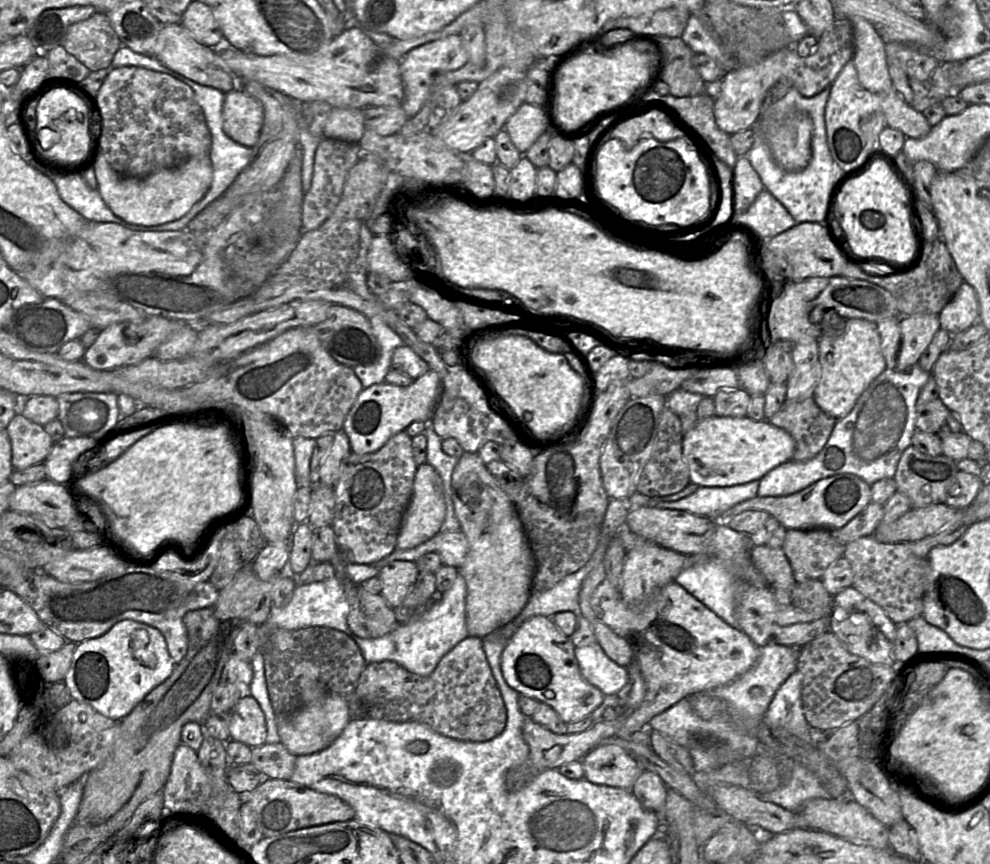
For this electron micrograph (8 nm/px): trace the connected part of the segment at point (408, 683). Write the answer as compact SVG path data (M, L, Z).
M468 636L459 642L428 676L412 673L393 661L368 664L354 693L366 706L367 718L397 723L419 722L428 725L439 734L460 741L491 740L502 733L507 723L507 710L488 664L482 639L475 636Z

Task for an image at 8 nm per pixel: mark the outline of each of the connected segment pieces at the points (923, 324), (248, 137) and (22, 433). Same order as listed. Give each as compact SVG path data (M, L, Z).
M939 314L900 315L901 344L895 369L905 371L918 363L941 328Z
M239 88L225 94L222 125L233 141L252 148L258 141L263 122L263 107L256 98Z
M17 414L5 430L11 442L14 470L44 463L54 443L42 426Z

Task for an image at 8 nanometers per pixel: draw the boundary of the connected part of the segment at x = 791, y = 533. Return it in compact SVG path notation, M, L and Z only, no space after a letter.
M787 529L783 550L796 583L821 579L826 570L844 556L845 545L836 538L836 531Z

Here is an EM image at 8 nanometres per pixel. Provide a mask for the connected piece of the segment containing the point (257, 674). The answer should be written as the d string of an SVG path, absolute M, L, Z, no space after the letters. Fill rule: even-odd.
M257 652L252 658L251 667L253 670L253 678L249 685L249 694L257 700L265 715L267 726L266 743L280 743L281 739L277 730L276 715L269 699L265 680L264 660L260 652Z

